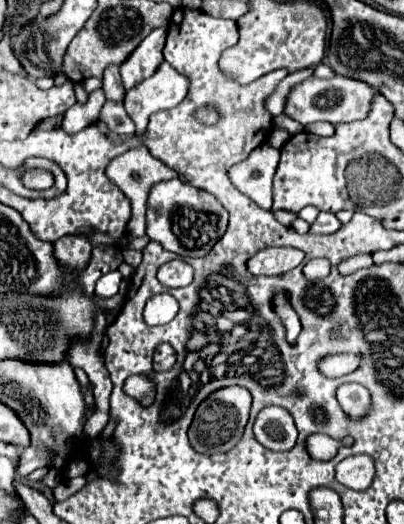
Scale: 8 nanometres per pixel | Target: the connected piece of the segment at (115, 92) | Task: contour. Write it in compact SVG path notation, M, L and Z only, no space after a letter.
M108 66L104 70L104 94L110 102L116 102L116 104L122 104L124 102L124 86L122 86L122 78L120 78L120 72L118 72L118 66Z

